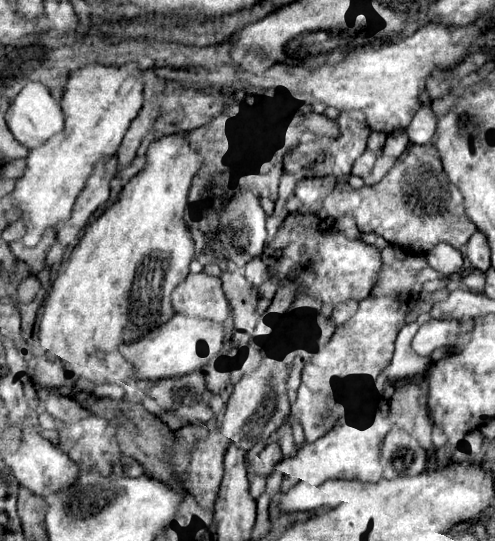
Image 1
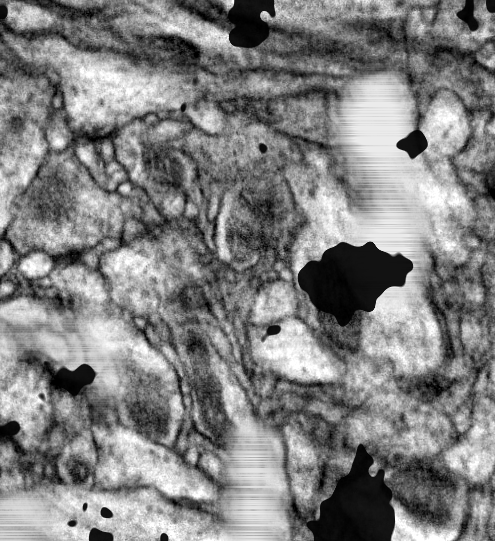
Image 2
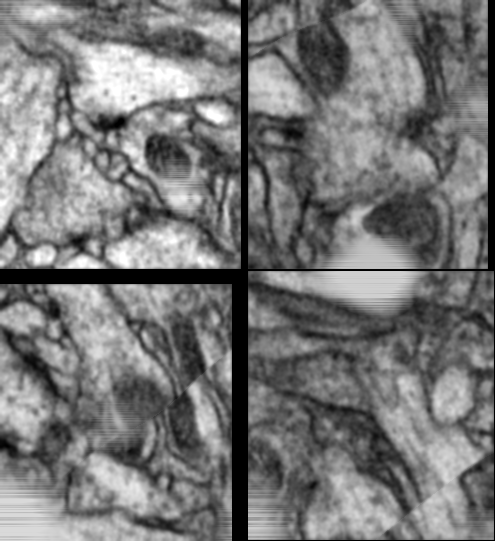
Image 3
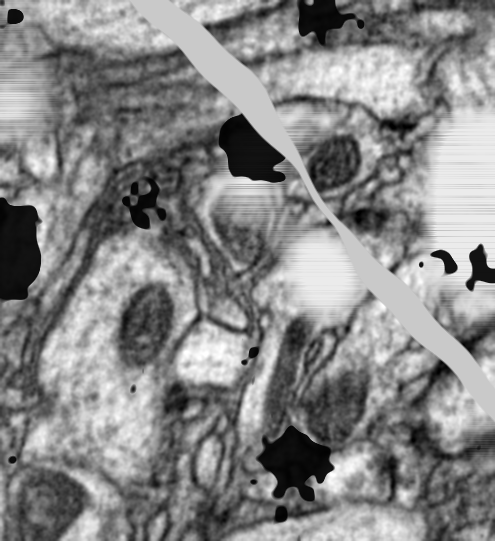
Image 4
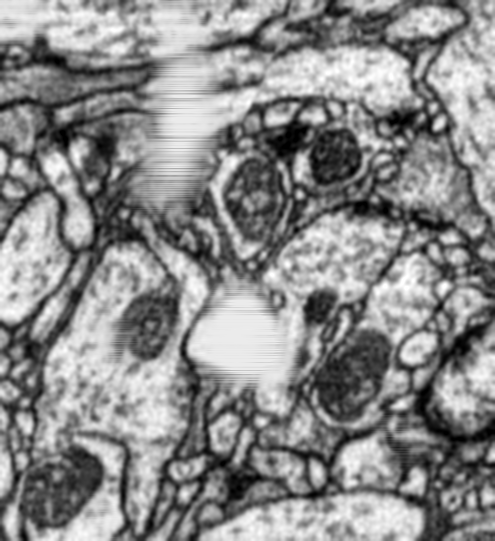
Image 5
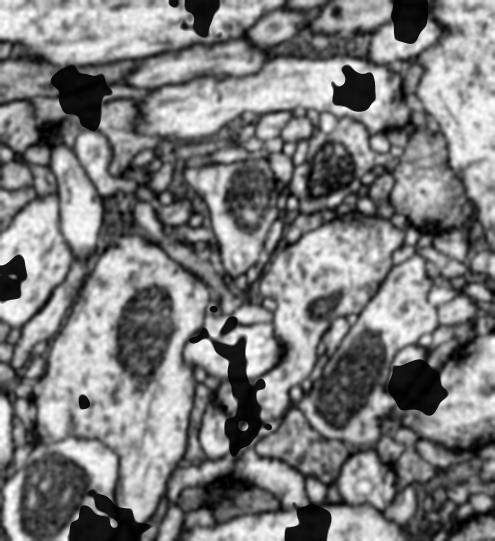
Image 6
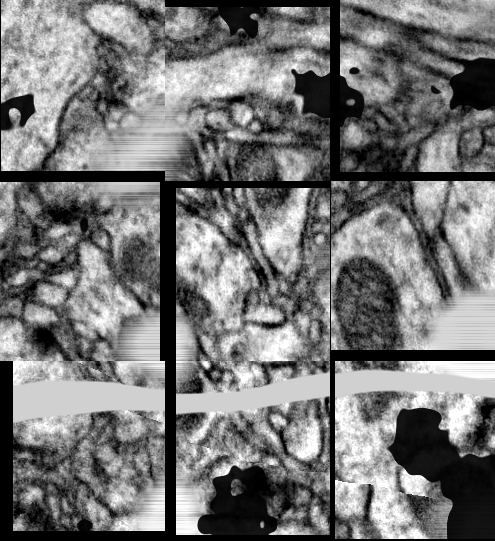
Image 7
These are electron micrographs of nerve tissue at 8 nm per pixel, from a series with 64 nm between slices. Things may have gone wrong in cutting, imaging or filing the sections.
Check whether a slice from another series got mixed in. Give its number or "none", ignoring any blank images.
none

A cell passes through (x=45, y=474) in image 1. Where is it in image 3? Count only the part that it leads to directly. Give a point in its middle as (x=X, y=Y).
(x=477, y=169)

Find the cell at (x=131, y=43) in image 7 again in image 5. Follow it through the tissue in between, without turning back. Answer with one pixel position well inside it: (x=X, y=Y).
(x=418, y=22)

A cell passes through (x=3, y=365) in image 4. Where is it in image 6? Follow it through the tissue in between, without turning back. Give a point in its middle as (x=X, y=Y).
(x=4, y=353)

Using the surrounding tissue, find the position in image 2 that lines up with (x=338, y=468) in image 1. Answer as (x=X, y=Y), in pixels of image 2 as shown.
(x=142, y=474)

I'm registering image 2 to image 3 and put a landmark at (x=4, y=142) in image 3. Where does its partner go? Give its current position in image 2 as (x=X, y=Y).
(x=0, y=152)

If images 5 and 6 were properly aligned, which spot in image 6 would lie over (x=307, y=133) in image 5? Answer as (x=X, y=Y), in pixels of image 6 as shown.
(x=302, y=144)

